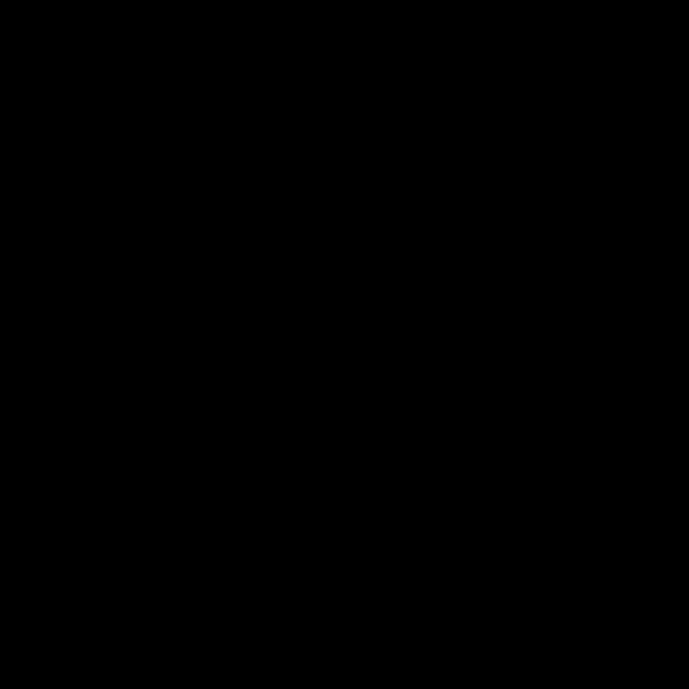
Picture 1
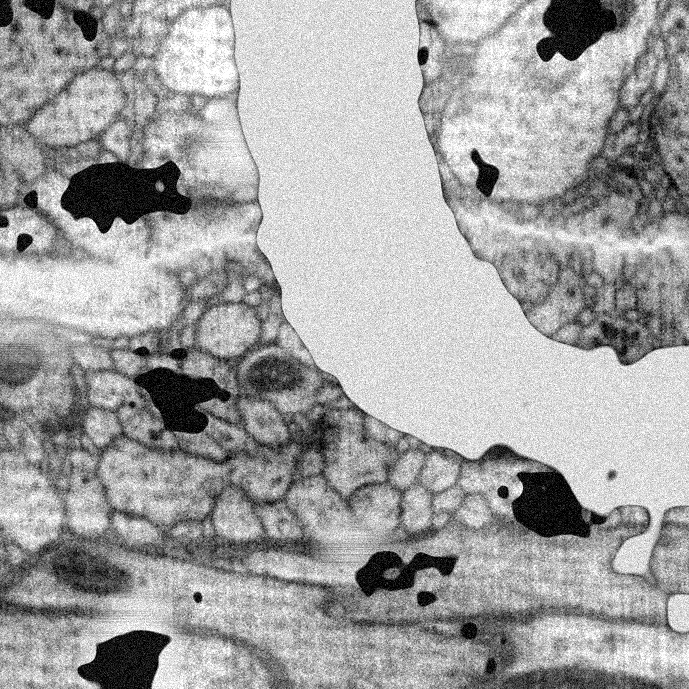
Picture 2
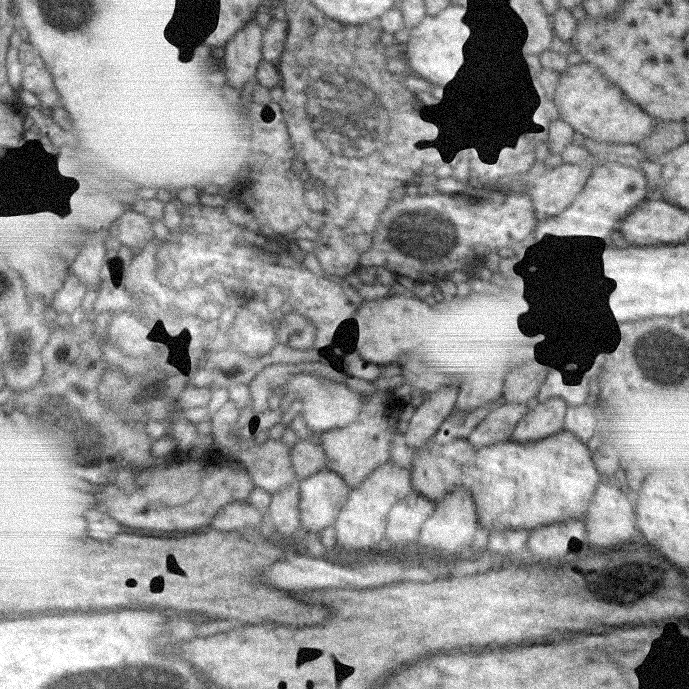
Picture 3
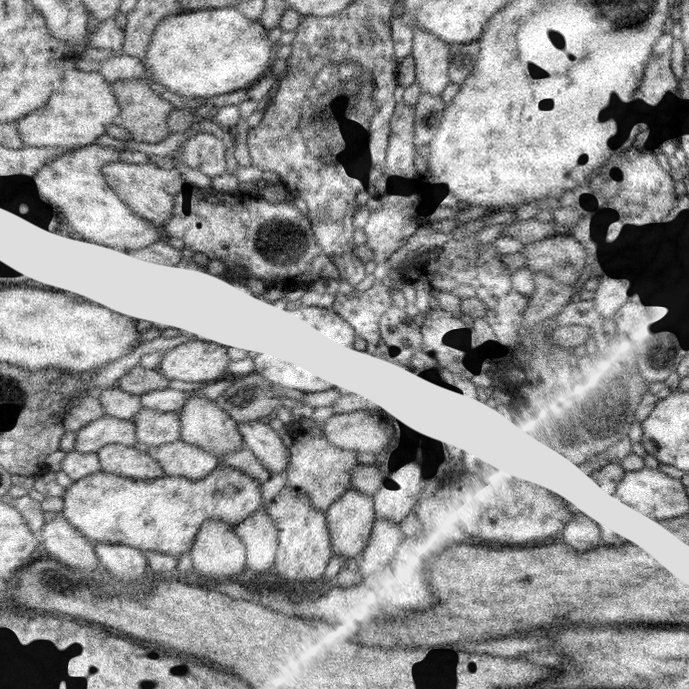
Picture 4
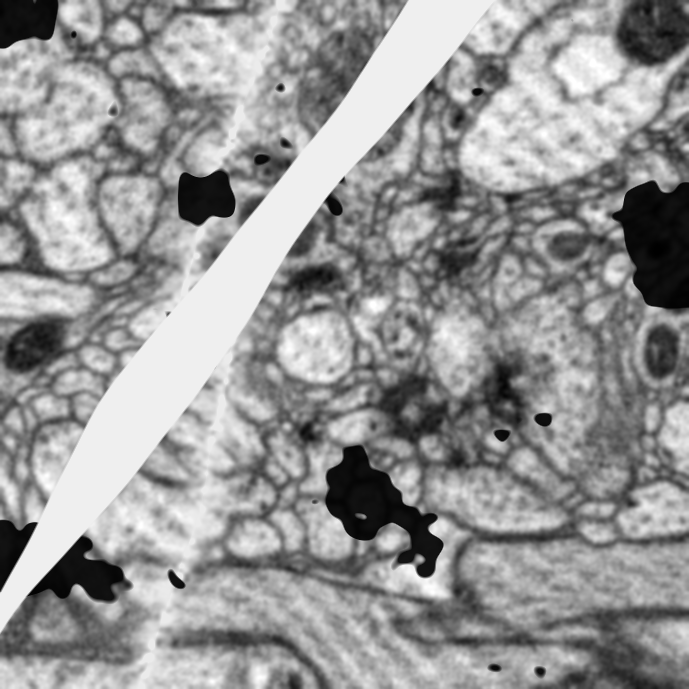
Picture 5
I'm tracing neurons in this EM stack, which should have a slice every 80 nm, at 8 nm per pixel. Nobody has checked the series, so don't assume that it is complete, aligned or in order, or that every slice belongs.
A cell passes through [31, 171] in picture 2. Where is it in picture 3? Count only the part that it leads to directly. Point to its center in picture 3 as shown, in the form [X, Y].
[665, 134]

